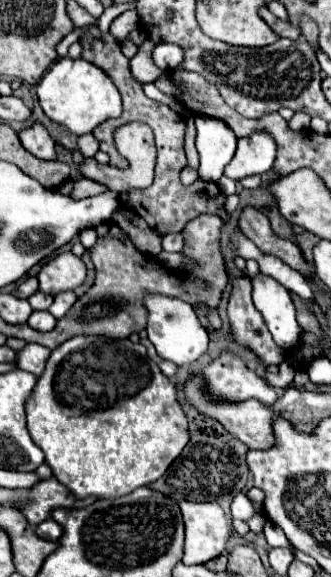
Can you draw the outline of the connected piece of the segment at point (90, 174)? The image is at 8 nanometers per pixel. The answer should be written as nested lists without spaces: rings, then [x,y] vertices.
[[[131,122],[131,124],[125,124],[125,126],[117,128],[115,144],[117,144],[117,150],[121,152],[121,156],[125,156],[129,160],[129,168],[127,170],[101,166],[101,164],[97,164],[95,158],[89,158],[89,160],[83,160],[81,174],[85,178],[91,178],[91,180],[103,184],[107,190],[113,190],[113,192],[119,192],[119,194],[127,194],[131,190],[149,188],[149,184],[153,184],[153,168],[155,168],[157,150],[155,150],[155,144],[153,144],[153,132],[147,128],[147,124]]]

